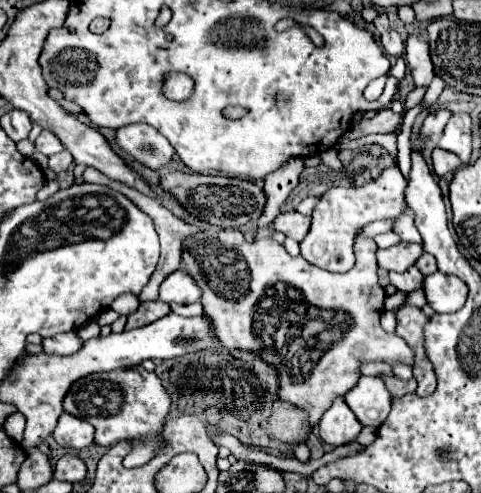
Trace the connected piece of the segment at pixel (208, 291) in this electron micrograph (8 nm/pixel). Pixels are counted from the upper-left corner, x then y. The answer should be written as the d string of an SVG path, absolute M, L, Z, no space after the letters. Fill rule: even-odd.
M361 228L354 240L355 266L349 272L333 274L309 264L303 256L289 256L285 248L271 238L245 242L239 248L229 248L219 242L215 232L203 232L197 234L197 238L189 238L189 242L185 242L183 266L189 270L189 274L193 274L193 278L197 278L197 286L203 290L203 310L215 322L217 338L223 342L223 346L255 350L269 364L275 364L279 370L281 400L295 402L295 406L303 408L309 414L311 426L315 426L333 400L345 396L359 382L363 362L381 360L391 366L395 362L413 366L415 358L409 344L397 334L383 332L379 324L385 290L377 282L375 252L375 240L364 236ZM279 282L285 286L295 286L303 294L265 294L267 286L277 286Z

